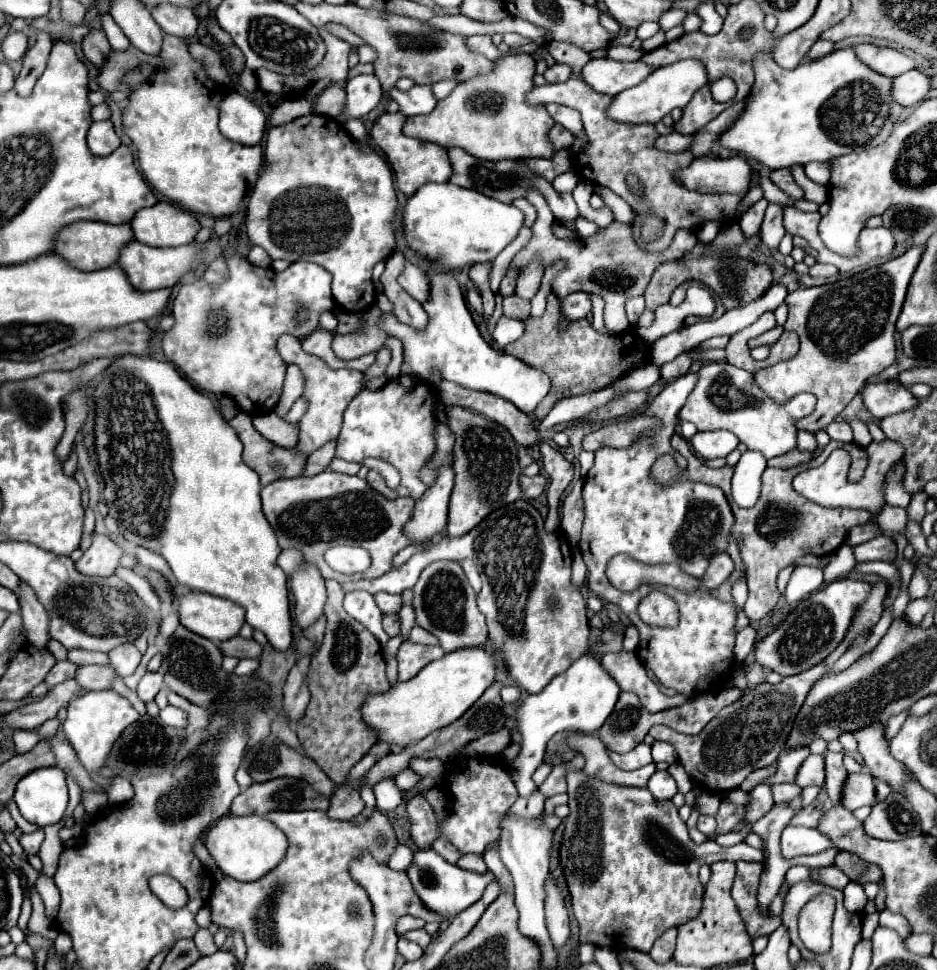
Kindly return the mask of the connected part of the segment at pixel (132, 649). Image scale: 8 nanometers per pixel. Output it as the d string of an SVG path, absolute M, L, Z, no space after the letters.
M120 644L116 646L114 650L108 652L110 654L110 664L114 666L114 670L124 678L124 676L130 676L134 674L134 670L138 668L140 664L140 658L142 654L138 652L138 648L134 644Z

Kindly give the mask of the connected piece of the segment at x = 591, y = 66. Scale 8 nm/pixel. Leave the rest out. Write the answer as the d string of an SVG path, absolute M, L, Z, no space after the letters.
M592 58L584 66L582 80L588 82L600 94L616 96L622 90L640 84L650 72L652 72L652 66L648 66L642 60L616 62L612 58Z

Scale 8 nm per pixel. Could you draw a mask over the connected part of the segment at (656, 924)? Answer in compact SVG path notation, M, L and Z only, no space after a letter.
M568 770L566 784L570 816L564 820L566 830L560 846L560 858L572 896L572 912L580 924L580 942L608 946L612 950L618 946L650 952L656 938L660 938L668 928L680 926L698 916L704 894L704 886L698 877L698 868L702 864L718 860L764 862L764 852L744 842L730 848L718 846L714 840L704 844L692 842L672 800L658 802L646 788L612 786L608 782L600 782L600 778L588 778L584 770Z

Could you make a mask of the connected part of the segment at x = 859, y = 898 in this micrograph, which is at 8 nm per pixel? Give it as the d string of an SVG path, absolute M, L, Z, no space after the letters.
M850 881L846 888L843 890L844 894L844 906L848 908L850 912L862 912L868 898L864 894L864 888L858 884L858 882Z

